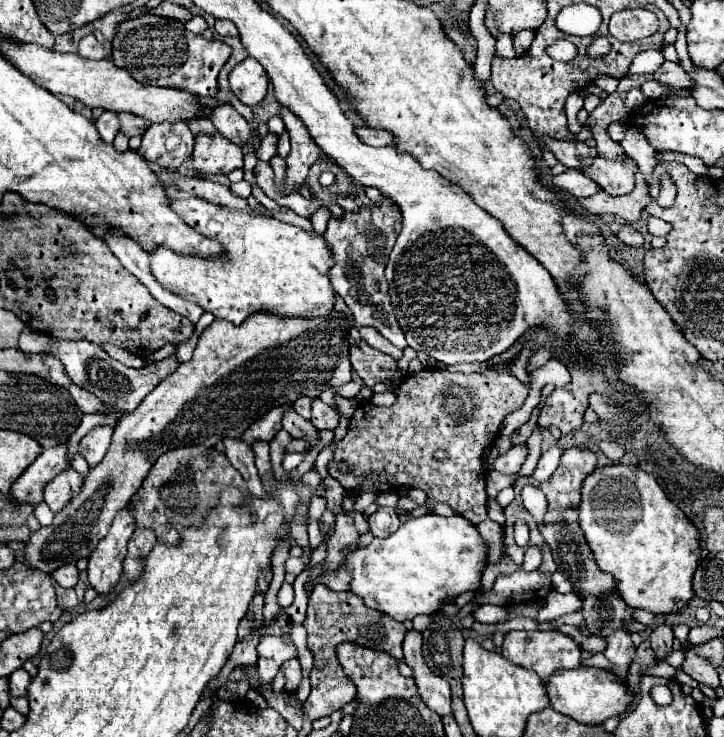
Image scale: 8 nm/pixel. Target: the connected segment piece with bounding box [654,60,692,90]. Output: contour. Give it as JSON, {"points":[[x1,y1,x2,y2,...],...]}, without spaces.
{"points":[[664,60,664,64,660,66,660,70,656,70,656,80,658,82,664,82,664,84,670,84,670,86,678,86,678,88,686,88,692,86,692,80,688,78,688,74,682,70,680,64,676,62,668,62]]}

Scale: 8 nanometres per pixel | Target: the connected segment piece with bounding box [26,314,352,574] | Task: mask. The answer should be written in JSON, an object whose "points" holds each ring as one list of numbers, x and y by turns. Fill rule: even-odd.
{"points":[[252,314,240,326,226,320,214,320,198,338,198,346,190,362,180,364,174,374,162,380,144,402,128,416,124,416,114,428,112,444,104,460,92,468,84,480,80,494,54,516,54,524,32,532,26,544,26,560,30,568,52,574,56,568,80,558,90,558,98,542,108,534,118,510,126,508,130,498,142,486,148,470,154,466,156,458,166,450,176,450,180,446,208,446,214,448,224,438,240,438,242,432,264,416,268,410,284,404,292,404,300,396,318,398,330,386,342,386,350,382,352,366,348,358,348,332,350,320,344,314,330,314,318,318,280,318,272,314]]}

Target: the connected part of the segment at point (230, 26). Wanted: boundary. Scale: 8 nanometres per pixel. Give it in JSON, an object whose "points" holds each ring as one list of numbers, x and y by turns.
{"points":[[216,20,214,30,216,30,220,36,238,36,238,30,236,30,234,22,228,22,228,20]]}

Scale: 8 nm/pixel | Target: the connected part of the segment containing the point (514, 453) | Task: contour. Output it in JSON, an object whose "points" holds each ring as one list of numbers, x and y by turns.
{"points":[[514,446,506,454,498,456,490,465,490,469,498,470,500,474,514,474,522,466,522,462,526,460,526,454,528,454,526,446]]}

